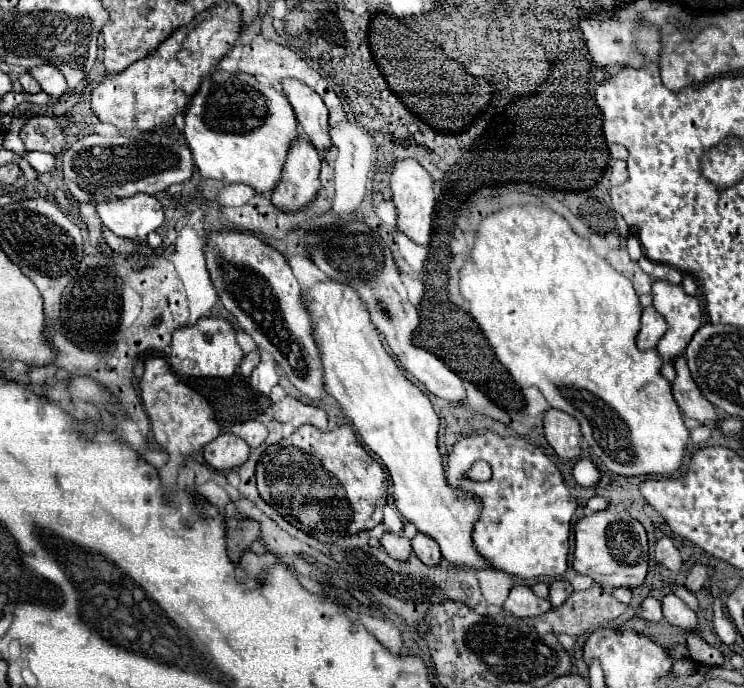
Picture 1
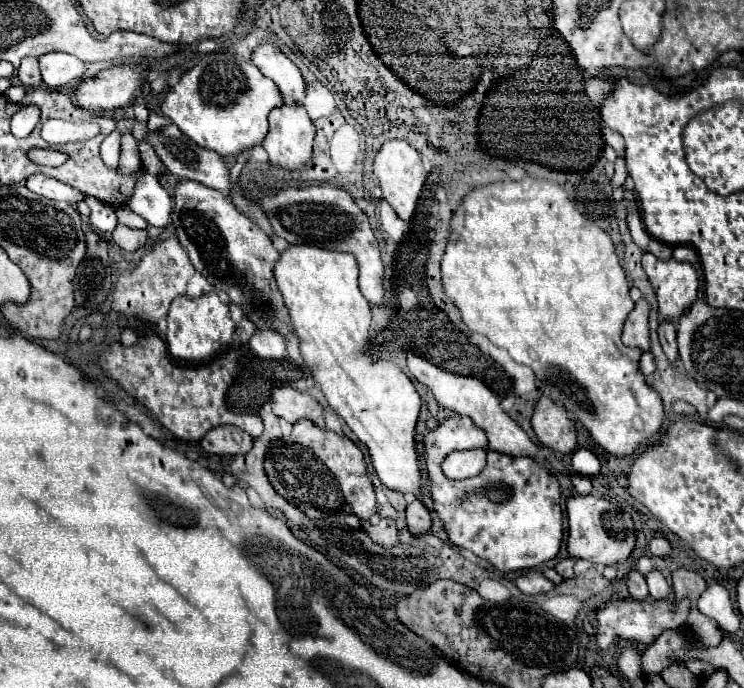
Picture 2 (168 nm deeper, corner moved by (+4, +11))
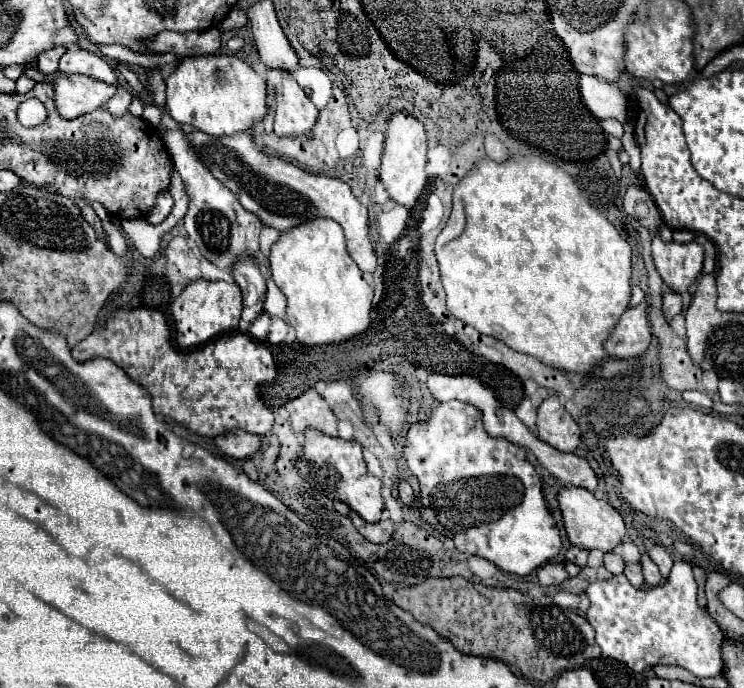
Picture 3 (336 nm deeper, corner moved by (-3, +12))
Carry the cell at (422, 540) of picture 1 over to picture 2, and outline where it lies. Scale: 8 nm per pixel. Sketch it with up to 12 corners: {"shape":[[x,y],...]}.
{"shape":[[422,501],[406,507],[410,533],[422,537],[432,531],[432,513]]}

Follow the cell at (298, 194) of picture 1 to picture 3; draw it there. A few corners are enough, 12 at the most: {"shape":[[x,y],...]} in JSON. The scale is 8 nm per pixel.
{"shape":[[281,70],[275,134],[303,136],[317,112],[295,76]]}

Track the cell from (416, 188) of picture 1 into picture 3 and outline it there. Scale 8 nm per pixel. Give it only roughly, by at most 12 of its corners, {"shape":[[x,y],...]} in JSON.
{"shape":[[393,112],[379,178],[413,208],[427,182],[427,132]]}

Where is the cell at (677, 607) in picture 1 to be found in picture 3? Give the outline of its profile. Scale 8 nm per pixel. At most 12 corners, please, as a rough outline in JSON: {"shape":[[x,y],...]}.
{"shape":[[641,554],[643,578],[647,586],[663,584],[657,564]]}

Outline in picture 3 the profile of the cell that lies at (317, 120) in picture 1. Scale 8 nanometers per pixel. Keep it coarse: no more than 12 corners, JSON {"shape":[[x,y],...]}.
{"shape":[[243,6],[261,62],[295,72],[299,60],[273,6]]}

